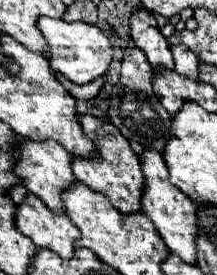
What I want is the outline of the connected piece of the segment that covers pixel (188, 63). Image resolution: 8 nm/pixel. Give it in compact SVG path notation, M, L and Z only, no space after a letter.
M175 46L171 48L171 52L173 52L173 62L175 62L175 72L197 80L197 66L199 66L197 56L189 48L183 48L183 46Z

